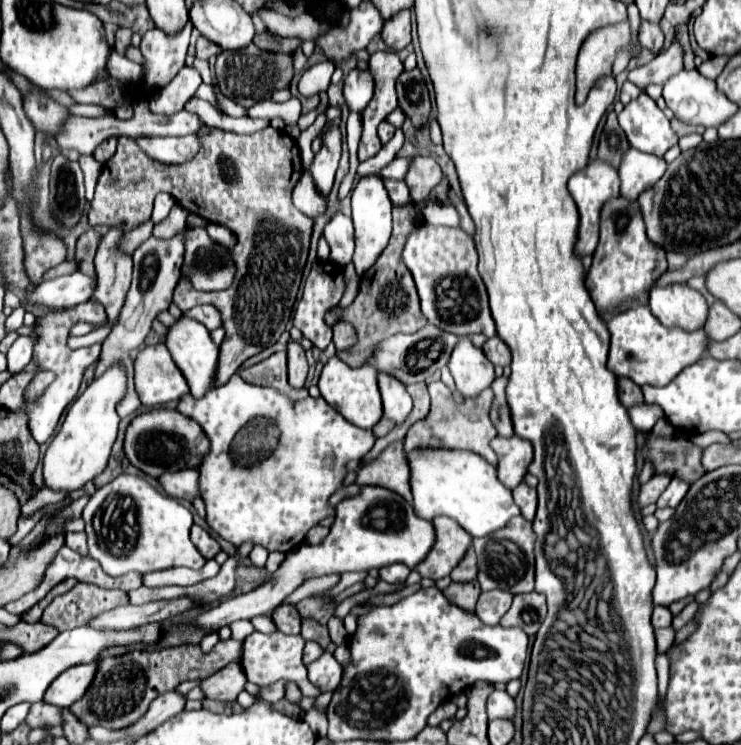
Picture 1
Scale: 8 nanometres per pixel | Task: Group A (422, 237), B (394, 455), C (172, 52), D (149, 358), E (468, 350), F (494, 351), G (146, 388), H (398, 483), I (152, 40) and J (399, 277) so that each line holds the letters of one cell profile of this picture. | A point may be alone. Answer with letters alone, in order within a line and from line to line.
A
B H
C I
D G
E
F
J

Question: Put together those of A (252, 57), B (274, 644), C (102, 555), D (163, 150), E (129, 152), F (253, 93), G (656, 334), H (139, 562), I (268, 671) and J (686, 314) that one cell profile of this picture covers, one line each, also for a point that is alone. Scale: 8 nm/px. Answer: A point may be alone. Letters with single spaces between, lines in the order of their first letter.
A F
B I
C H
D
E
G
J

